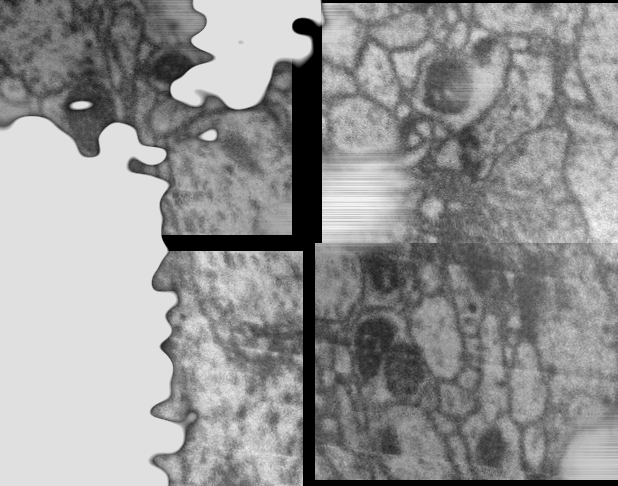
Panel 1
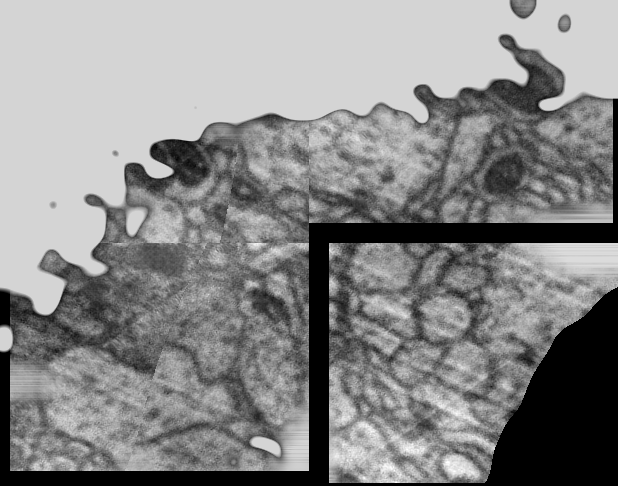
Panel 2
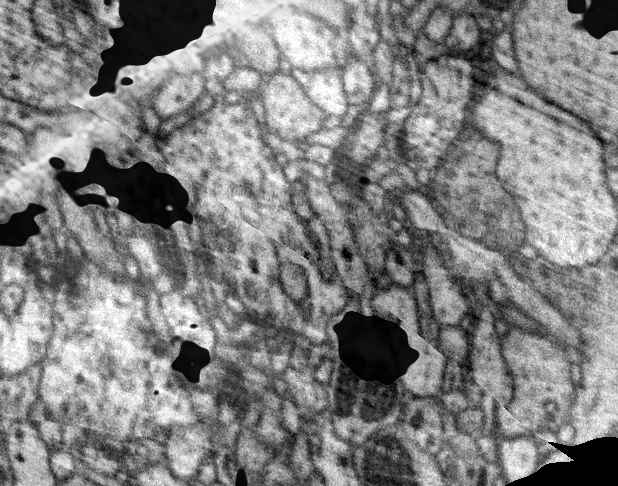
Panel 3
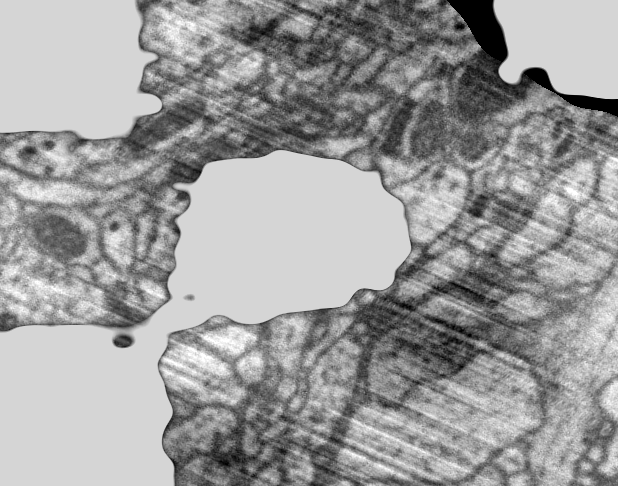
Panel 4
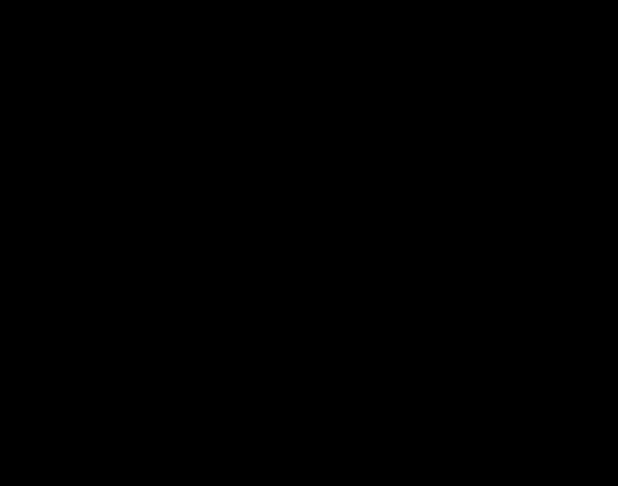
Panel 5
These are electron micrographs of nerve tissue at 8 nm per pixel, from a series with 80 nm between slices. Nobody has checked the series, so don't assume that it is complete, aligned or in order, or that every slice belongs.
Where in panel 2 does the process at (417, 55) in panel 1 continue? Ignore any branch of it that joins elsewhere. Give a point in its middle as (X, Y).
(375, 335)

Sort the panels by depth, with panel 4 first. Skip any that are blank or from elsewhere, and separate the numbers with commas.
4, 3, 2, 1

